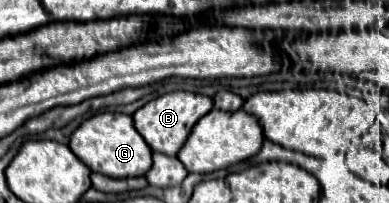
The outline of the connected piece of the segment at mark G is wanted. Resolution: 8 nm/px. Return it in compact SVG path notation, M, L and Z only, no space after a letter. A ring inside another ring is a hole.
M104 112L84 120L70 136L70 150L92 170L110 178L130 178L144 176L152 166L152 150L134 130L132 118L128 114Z

